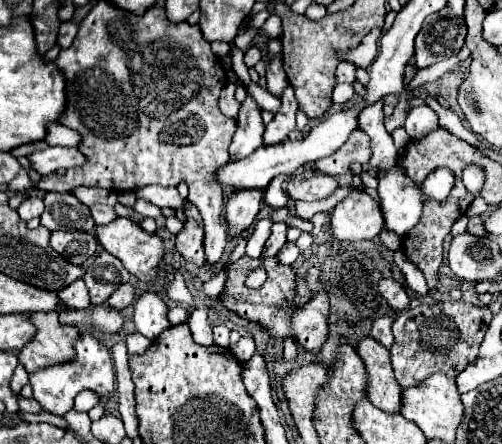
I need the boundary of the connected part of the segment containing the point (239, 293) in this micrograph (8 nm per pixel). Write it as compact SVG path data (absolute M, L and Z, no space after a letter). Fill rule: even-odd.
M243 256L237 262L227 266L225 288L217 300L225 310L235 312L243 320L249 320L249 322L255 322L255 324L267 328L269 336L275 342L283 344L287 338L293 338L295 344L301 346L303 350L307 350L311 354L319 352L329 336L329 332L327 332L329 330L329 292L321 290L309 302L305 302L301 306L295 304L295 296L297 296L297 274L291 266L281 264L277 256L265 256L265 258ZM259 266L265 268L267 282L261 288L247 288L245 286L247 276L253 270L257 270Z

